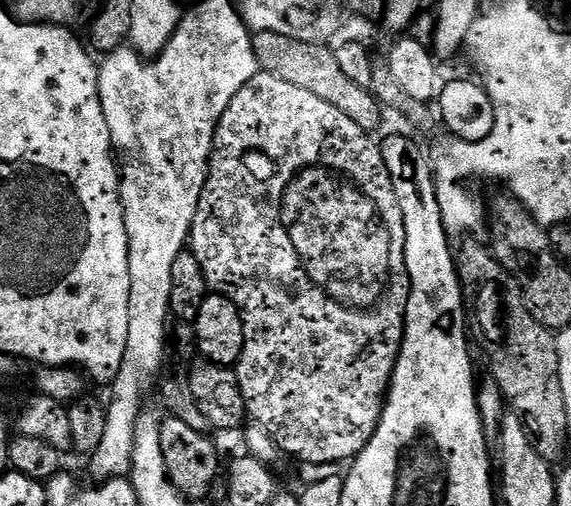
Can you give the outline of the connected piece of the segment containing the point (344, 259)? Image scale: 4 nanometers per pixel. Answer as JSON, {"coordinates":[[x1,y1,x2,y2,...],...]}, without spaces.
{"coordinates":[[266,73,255,75,244,85,241,93,237,93,237,97,233,97,233,101,225,109,225,113,217,125,215,146,211,149,209,160,207,184,201,193,201,201,197,205,197,213,191,226,189,250,197,257,197,261,201,261,201,269,207,278,208,288,212,292,226,295,228,299,232,299,243,315,245,345,239,362,235,364,233,370,236,377,239,378,239,388,243,394,243,400,247,403,248,416,275,438,275,443,284,456,292,455,293,458,299,459,300,464,343,463,344,461,354,460,355,456,360,455,365,449,365,445,373,437,383,412,387,391,391,387,391,375,395,371,395,363,399,359,399,346,403,343,403,326,407,320,407,303,401,301,401,295,405,297,405,291,395,291,395,277,389,277,389,267,391,267,389,263,394,263,393,235,383,233,377,225,373,225,371,223,373,219,367,213,367,209,365,211,355,209,355,223,357,223,357,213,363,213,363,215,359,215,359,219,363,219,361,223,365,225,363,227,365,233,375,235,377,241,381,241,381,243,361,243,361,245,357,245,355,243,355,223,345,225,345,231,343,231,345,239,335,243,335,247,331,247,329,235,315,235,315,237,303,235,303,241,291,243,287,239,287,211,289,211,287,201,289,201,289,195,249,195,249,191,253,189,251,187,253,175,249,175,249,171,253,171,253,165,249,167,249,163,253,159,253,153,257,153,257,147,260,147,266,150,268,155,279,155,279,159,283,159,283,167,303,167,303,163,307,163,307,167,311,167,313,171,329,173,329,175,339,177,339,179,349,179,361,195,391,195,395,192,391,174,383,160,380,144,374,143,371,139,374,138,368,132,361,130,356,123,349,121,349,117,345,117,345,113,341,113,341,109,333,109,333,105,329,105,329,101,321,101,321,97,313,97,313,93,308,93,306,89,300,89,297,85,289,85,289,81,281,81,281,77,273,77]]}

